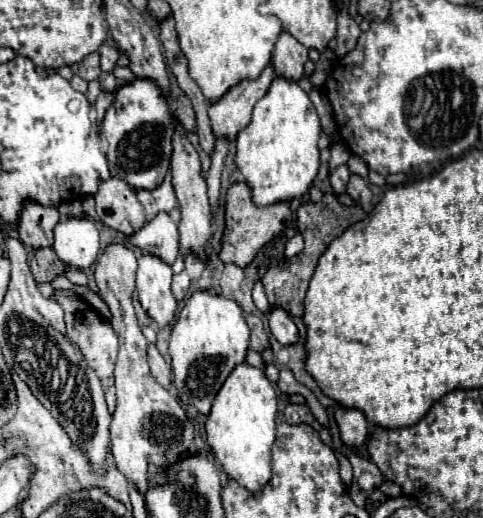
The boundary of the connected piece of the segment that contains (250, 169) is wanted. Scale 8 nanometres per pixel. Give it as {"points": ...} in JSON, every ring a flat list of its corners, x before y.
{"points":[[277,77,267,95,257,101,251,123,235,139,235,165,245,175,255,205,299,199,309,191,319,171,319,135,321,125,309,95,295,81]]}

